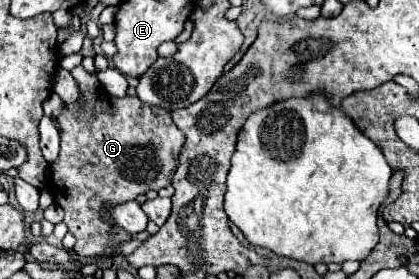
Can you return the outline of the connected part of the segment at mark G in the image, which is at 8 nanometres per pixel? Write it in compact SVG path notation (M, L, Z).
M82 65L74 67L72 75L78 83L81 95L74 103L64 105L64 111L58 117L58 129L62 137L60 157L58 163L52 163L48 167L48 179L54 187L56 203L66 213L64 223L68 225L68 231L76 237L74 251L80 257L118 257L118 245L130 241L132 235L110 221L110 209L114 205L134 201L138 195L146 195L150 189L160 191L162 187L170 185L168 177L172 179L176 171L178 153L184 145L184 133L174 125L170 111L162 107L150 107L138 97L130 95L122 99L105 95L96 75L88 73Z

